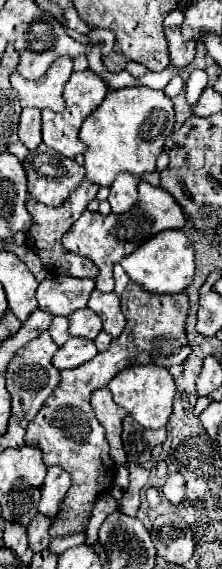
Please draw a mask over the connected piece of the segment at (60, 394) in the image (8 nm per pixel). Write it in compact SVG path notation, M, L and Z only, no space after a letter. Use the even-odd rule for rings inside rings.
M129 283L121 295L121 311L127 317L127 327L123 329L123 333L111 341L109 349L105 353L99 353L95 359L91 359L87 365L83 367L75 367L75 369L65 369L61 371L61 383L59 387L53 391L53 395L49 397L51 403L45 403L43 409L33 417L33 421L27 425L27 435L25 435L25 443L27 445L35 445L43 451L43 461L45 465L59 465L65 471L71 473L73 485L65 497L65 507L61 513L61 521L53 521L51 525L51 537L59 537L59 535L69 535L75 531L85 531L91 515L91 509L95 505L95 501L107 491L107 487L111 487L113 483L113 475L115 475L115 463L109 457L109 447L107 447L107 439L105 439L105 429L99 425L99 421L95 419L95 413L89 405L89 397L95 389L99 387L107 387L107 383L125 367L131 365L147 365L147 363L155 363L161 367L171 367L171 365L179 365L187 359L187 355L191 353L191 345L187 343L187 333L185 333L185 321L187 321L187 295L179 293L179 295L155 295L149 293L145 289L141 289L137 283Z

